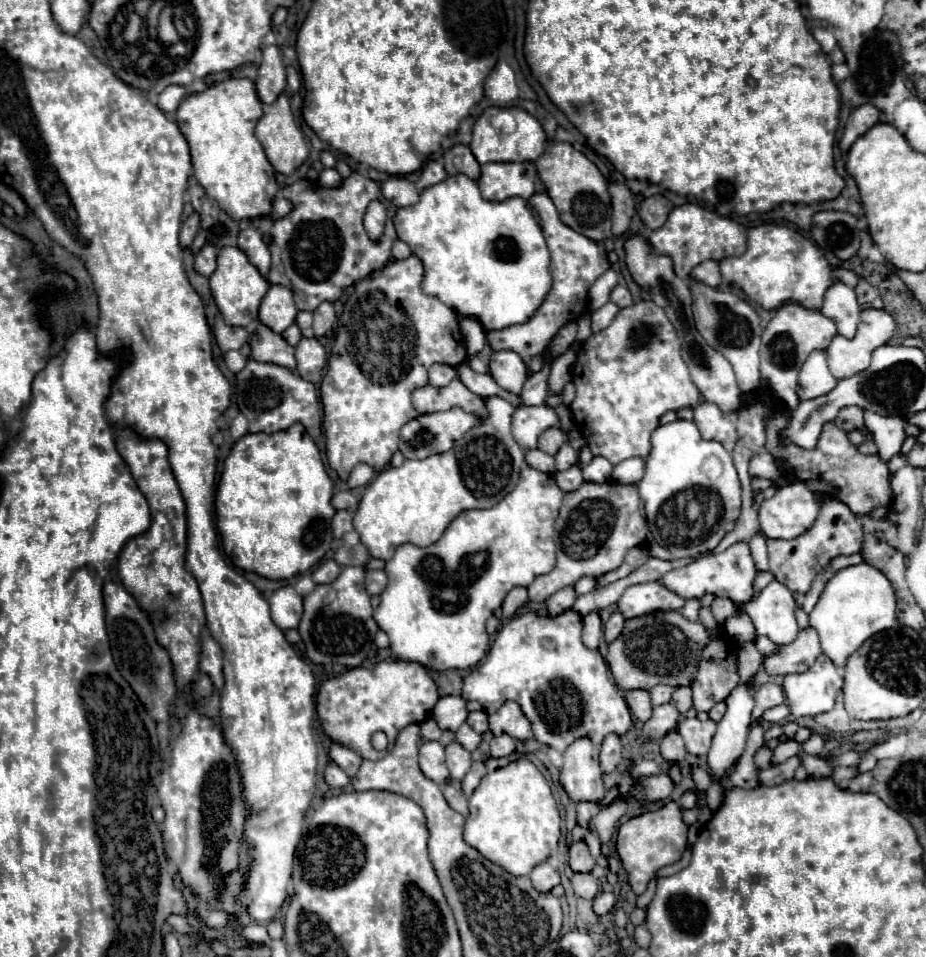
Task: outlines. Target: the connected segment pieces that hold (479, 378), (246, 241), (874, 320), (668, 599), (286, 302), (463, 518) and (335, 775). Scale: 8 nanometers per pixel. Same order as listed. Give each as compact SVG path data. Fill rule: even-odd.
M459 364L459 366L457 366L457 378L459 378L473 394L477 394L477 396L483 398L483 400L487 400L487 398L491 398L491 396L499 396L499 398L503 398L503 400L511 400L511 404L519 404L519 396L515 396L515 394L511 394L511 392L499 388L499 386L491 380L489 374L477 374L477 372L473 372L467 364Z
M249 226L249 228L245 228L245 230L239 232L239 248L247 254L247 258L251 260L251 264L255 264L263 276L269 274L271 254L269 254L269 250L267 250L261 234L257 232L257 228Z
M863 310L855 338L847 340L843 336L835 336L835 340L825 350L831 374L837 380L843 380L843 378L849 378L849 376L853 376L857 372L867 370L869 364L871 364L873 350L879 348L879 346L883 346L883 344L887 344L893 334L895 334L895 320L893 320L893 316L889 312L885 312L885 310Z
M647 582L647 584L635 584L625 590L625 594L617 602L617 610L625 618L643 616L647 612L659 610L659 608L675 608L681 610L685 604L683 598L675 596L675 592L663 588L659 582Z
M269 286L259 306L259 322L281 334L295 322L295 316L297 306L293 302L293 292L283 286Z
M525 464L525 466L523 466L523 472L521 472L521 476L519 476L519 484L515 486L515 490L509 492L509 494L505 496L505 500L501 500L499 504L495 504L495 508L461 512L461 514L447 526L447 530L443 532L443 536L441 536L435 544L431 544L431 546L425 546L425 548L419 548L419 546L413 546L413 544L403 544L403 546L399 546L399 548L395 550L395 556L385 564L385 572L387 572L389 584L387 584L387 588L385 588L383 594L381 594L381 604L379 604L379 608L375 610L375 622L379 624L381 630L387 632L389 642L391 642L391 646L389 646L391 652L393 652L397 658L401 658L401 660L411 660L411 662L417 662L417 664L421 664L421 666L425 666L425 668L429 668L429 670L439 670L439 672L441 672L441 670L465 670L465 668L475 666L479 660L483 660L485 654L487 654L487 648L489 648L489 634L485 632L485 622L487 622L489 616L493 616L495 608L499 608L499 606L503 604L503 598L507 596L507 592L509 592L511 588L515 588L515 586L529 586L537 576L549 574L549 572L555 568L555 542L553 542L553 534L555 534L555 518L557 518L557 514L559 514L561 500L563 500L563 492L561 492L561 488L557 486L555 478L549 476L549 474L545 474L545 472L533 470L531 466ZM473 552L487 552L487 568L485 568L473 582L463 584L463 578L461 578L461 572L459 572L461 560L463 560L465 556L473 554ZM455 582L463 584L465 588L459 590ZM445 588L451 588L451 590L457 592L457 594L447 594Z
M329 762L325 768L325 782L331 788L343 788L349 784L349 776L335 762Z

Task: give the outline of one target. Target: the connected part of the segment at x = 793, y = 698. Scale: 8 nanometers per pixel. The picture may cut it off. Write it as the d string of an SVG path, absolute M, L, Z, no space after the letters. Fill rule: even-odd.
M821 654L807 672L785 676L783 690L791 714L799 718L829 712L841 692L841 684L843 680L839 668L825 654Z

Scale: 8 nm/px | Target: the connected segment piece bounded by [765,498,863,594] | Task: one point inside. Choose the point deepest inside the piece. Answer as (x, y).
(795, 563)

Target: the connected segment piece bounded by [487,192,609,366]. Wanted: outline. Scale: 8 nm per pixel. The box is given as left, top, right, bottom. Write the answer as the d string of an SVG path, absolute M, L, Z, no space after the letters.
M545 192L543 194L535 194L529 200L529 208L539 218L543 236L545 236L549 252L551 252L553 288L551 288L547 300L541 304L539 312L527 324L519 324L515 328L487 332L487 342L489 342L489 346L493 350L513 350L513 352L517 352L523 358L523 362L527 366L529 366L533 356L539 356L539 358L545 356L551 340L555 338L555 334L559 332L561 326L565 326L567 322L577 320L587 310L587 292L589 292L589 288L609 268L607 256L599 250L599 246L593 240L587 240L583 234L567 228L567 224L563 224L559 220L559 214L557 214L555 206L551 204L551 198Z

